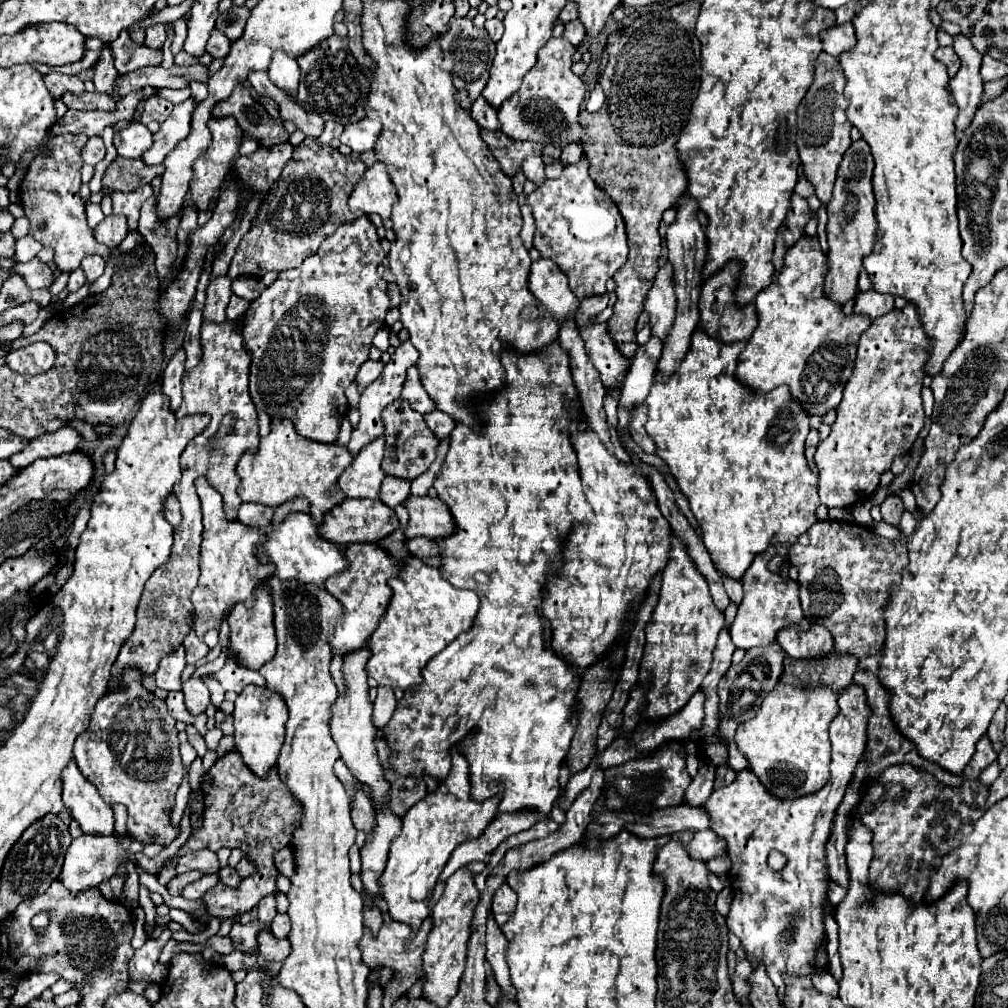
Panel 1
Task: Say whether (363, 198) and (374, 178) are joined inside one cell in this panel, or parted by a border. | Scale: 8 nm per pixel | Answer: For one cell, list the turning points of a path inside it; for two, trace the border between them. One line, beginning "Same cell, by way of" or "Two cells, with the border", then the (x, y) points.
Same cell, by way of (363, 184)

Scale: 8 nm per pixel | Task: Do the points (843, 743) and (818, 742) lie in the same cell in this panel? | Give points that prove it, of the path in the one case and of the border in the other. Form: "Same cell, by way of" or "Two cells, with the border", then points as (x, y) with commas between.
Two cells, with the border (806, 796), (807, 794), (819, 791), (830, 780), (832, 764), (832, 742), (829, 738), (829, 724), (833, 721), (833, 718), (839, 711), (837, 695)

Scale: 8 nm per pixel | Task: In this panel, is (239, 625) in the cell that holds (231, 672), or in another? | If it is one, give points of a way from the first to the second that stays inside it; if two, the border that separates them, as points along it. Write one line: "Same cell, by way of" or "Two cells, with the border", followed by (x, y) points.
Two cells, with the border (229, 644), (231, 645), (231, 648), (233, 649), (235, 656), (238, 658), (239, 664), (245, 665), (247, 668), (253, 670), (259, 670)

